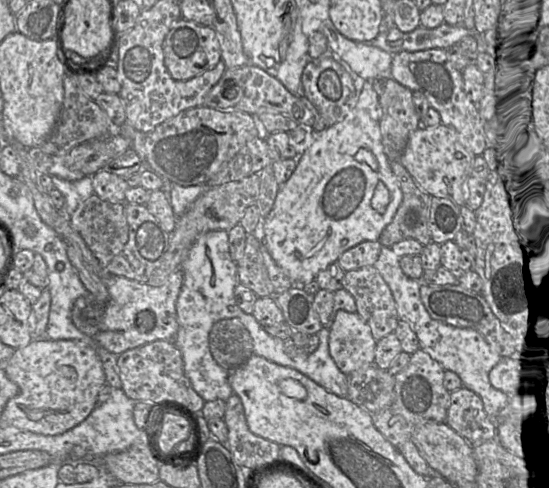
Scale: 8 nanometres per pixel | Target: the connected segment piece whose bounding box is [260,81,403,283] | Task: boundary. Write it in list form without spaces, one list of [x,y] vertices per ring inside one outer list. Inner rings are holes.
[[[373,81],[366,82],[359,96],[356,107],[342,121],[332,124],[322,132],[316,132],[312,144],[297,158],[297,166],[290,178],[280,185],[273,208],[263,220],[260,230],[262,233],[263,246],[270,253],[275,263],[286,272],[288,277],[296,283],[309,283],[319,271],[326,269],[337,262],[338,258],[348,249],[366,240],[378,240],[384,228],[392,221],[397,212],[403,193],[399,182],[391,168],[391,160],[384,151],[382,135],[379,125],[380,103],[378,93],[373,88]]]

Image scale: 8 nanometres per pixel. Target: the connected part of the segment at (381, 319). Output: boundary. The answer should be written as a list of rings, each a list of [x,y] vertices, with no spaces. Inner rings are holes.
[[[373,266],[346,271],[342,286],[355,299],[356,312],[369,325],[375,340],[394,333],[400,321],[392,292]]]

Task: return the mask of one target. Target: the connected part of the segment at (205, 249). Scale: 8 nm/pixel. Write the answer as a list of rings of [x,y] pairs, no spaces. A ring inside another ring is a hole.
[[[211,230],[211,231],[203,233],[190,246],[190,248],[188,249],[187,255],[186,255],[185,259],[181,262],[179,268],[183,273],[183,283],[182,283],[182,286],[181,286],[181,289],[180,289],[180,292],[179,292],[179,295],[178,295],[178,298],[176,301],[176,312],[177,312],[179,328],[178,328],[178,332],[177,332],[175,338],[173,339],[173,342],[182,354],[185,375],[190,380],[193,389],[205,401],[214,401],[214,400],[218,400],[218,399],[226,401],[233,394],[232,387],[230,386],[230,384],[228,382],[229,373],[232,369],[231,368],[223,368],[223,367],[219,366],[218,364],[214,364],[214,362],[212,361],[211,356],[210,356],[208,335],[209,335],[209,332],[210,332],[212,326],[216,322],[218,322],[222,319],[233,319],[233,318],[228,318],[227,315],[225,315],[224,309],[226,309],[226,307],[229,307],[231,305],[237,306],[235,297],[234,297],[234,289],[239,283],[238,283],[238,277],[237,277],[237,266],[231,257],[230,249],[229,249],[229,231],[227,231],[227,230]]]

